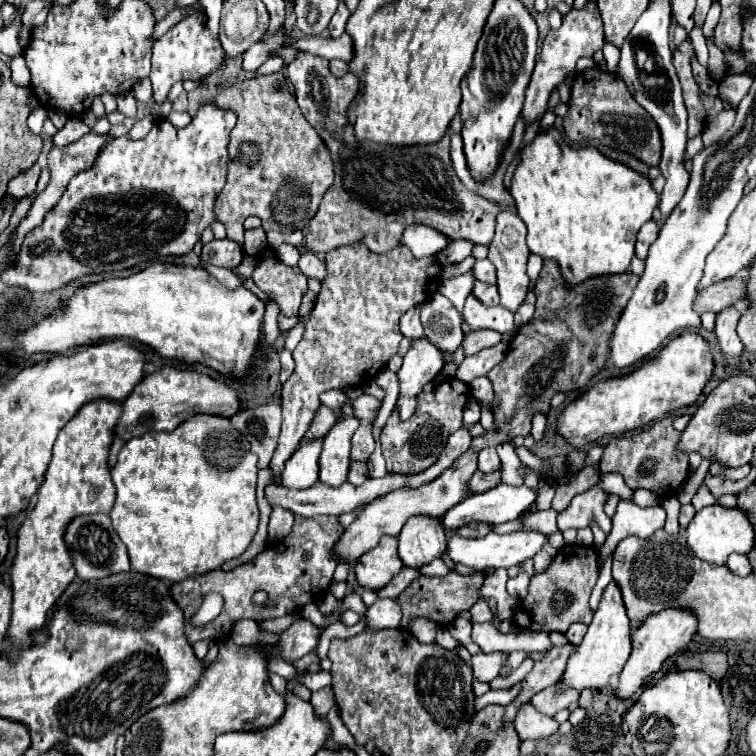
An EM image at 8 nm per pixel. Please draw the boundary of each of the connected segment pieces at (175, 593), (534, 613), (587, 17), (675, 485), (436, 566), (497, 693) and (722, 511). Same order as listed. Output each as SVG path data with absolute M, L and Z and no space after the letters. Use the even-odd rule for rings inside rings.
M296 516L294 528L292 532L282 538L282 542L268 546L266 550L262 550L254 560L224 572L224 570L212 570L208 574L202 576L192 576L186 578L184 582L176 582L172 584L172 598L176 598L176 602L180 602L180 608L184 610L186 618L192 620L192 616L198 612L204 596L208 592L218 592L224 598L224 608L222 614L212 620L206 626L188 626L186 634L188 640L194 644L196 640L214 636L216 640L220 638L220 630L222 636L228 636L232 632L232 626L236 620L240 618L252 618L252 620L260 620L260 618L278 618L284 614L294 614L294 610L302 610L302 606L310 604L310 602L320 602L324 598L324 594L328 592L330 584L332 584L332 576L334 570L338 566L338 558L336 558L336 542L340 540L340 534L344 534L344 526L338 524L338 520L332 516ZM256 590L264 590L270 594L270 604L264 606L258 614L256 614L256 606L252 606L250 598Z
M564 546L558 550L556 558L548 566L546 572L532 576L530 592L520 602L520 608L530 614L530 628L532 630L544 630L544 632L566 632L572 622L592 622L592 608L588 604L590 594L596 586L600 574L600 558L598 552L592 546Z
M588 2L582 10L572 10L568 16L564 16L564 22L558 30L550 30L540 52L540 60L536 62L532 80L526 88L526 100L524 100L524 118L528 118L528 124L540 118L548 108L550 92L566 78L566 74L576 72L576 62L582 56L592 56L596 50L600 50L604 44L604 22L600 18L600 10L596 2Z
M672 418L656 420L648 430L640 430L628 436L612 438L606 444L604 456L600 460L600 472L620 472L626 480L626 484L634 488L646 488L654 492L656 496L664 496L668 492L678 492L684 480L688 478L688 454L676 450L676 444L680 442L680 432L672 426Z
M438 558L436 562L430 562L430 566L420 568L420 572L422 572L422 574L428 574L428 576L444 576L444 574L450 574L450 572L454 572L454 570L448 568L448 566Z
M518 682L518 684L514 684L512 688L504 688L504 690L490 690L490 692L486 692L484 696L476 698L476 706L478 706L478 710L480 710L480 708L484 708L484 706L488 706L488 704L502 704L502 706L512 704L512 702L516 700L516 696L520 694L522 684L524 684L524 682Z
M712 504L702 508L692 522L686 528L686 542L688 548L694 552L694 556L698 556L700 560L712 564L712 566L720 566L726 564L726 558L732 552L738 554L748 554L754 546L754 530L752 524L748 522L748 516L738 510L738 508L722 508L720 504Z

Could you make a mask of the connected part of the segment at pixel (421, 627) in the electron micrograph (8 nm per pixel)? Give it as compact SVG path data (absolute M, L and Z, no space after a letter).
M414 618L408 624L408 630L420 640L420 642L432 642L436 632L438 632L438 624L428 620L428 618Z

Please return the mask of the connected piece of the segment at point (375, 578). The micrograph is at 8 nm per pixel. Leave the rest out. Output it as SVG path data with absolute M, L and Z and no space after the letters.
M382 536L376 548L356 560L354 570L362 588L380 590L402 570L402 566L404 564L398 558L398 540L392 536Z

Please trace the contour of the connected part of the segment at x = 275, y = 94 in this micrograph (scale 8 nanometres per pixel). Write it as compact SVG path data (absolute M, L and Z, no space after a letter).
M274 72L270 76L256 76L234 86L222 88L216 96L216 104L234 110L238 114L238 122L230 134L230 166L228 166L228 182L224 190L216 198L214 214L226 226L226 238L236 244L244 244L244 220L248 216L258 216L262 220L262 228L266 232L290 232L304 228L318 210L318 204L326 192L334 184L334 160L330 150L318 132L306 122L296 104L294 94L286 88L286 76L282 72Z

